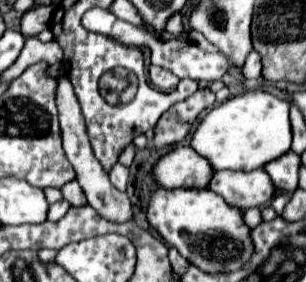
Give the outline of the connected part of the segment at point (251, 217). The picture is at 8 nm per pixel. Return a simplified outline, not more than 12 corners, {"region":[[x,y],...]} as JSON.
{"region":[[259,208],[243,210],[243,220],[249,228],[261,224]]}

